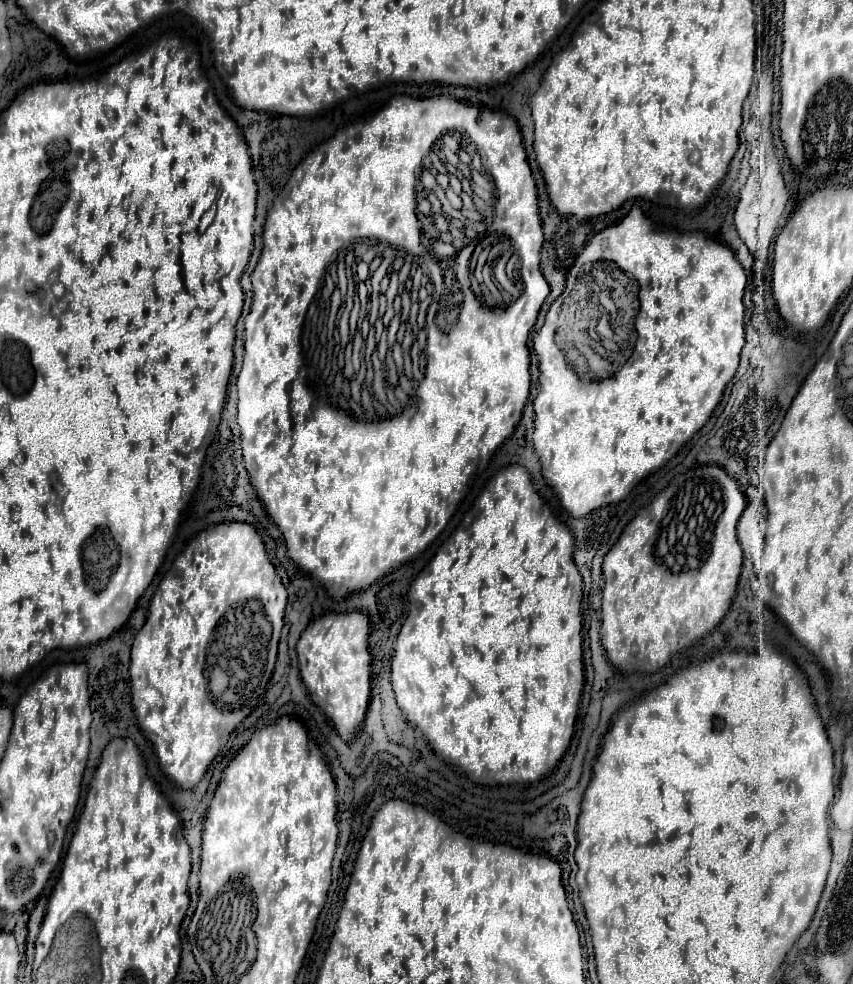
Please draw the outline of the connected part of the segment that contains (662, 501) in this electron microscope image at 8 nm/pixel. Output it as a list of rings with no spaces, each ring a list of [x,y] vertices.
[[[703,466],[697,468],[691,474],[685,474],[683,478],[675,480],[673,484],[669,484],[661,494],[657,494],[657,498],[651,502],[649,512],[641,512],[621,534],[619,542],[607,552],[605,560],[603,560],[603,576],[605,576],[605,586],[603,586],[603,620],[601,620],[601,642],[605,648],[605,656],[607,660],[617,668],[617,670],[627,670],[627,672],[657,672],[659,668],[667,666],[671,662],[671,656],[675,656],[679,650],[691,646],[693,642],[703,640],[729,612],[733,596],[737,592],[737,582],[741,576],[741,566],[743,566],[743,550],[741,544],[737,540],[737,522],[741,512],[745,510],[747,502],[743,492],[739,490],[737,482],[727,476],[727,472],[719,466]]]

